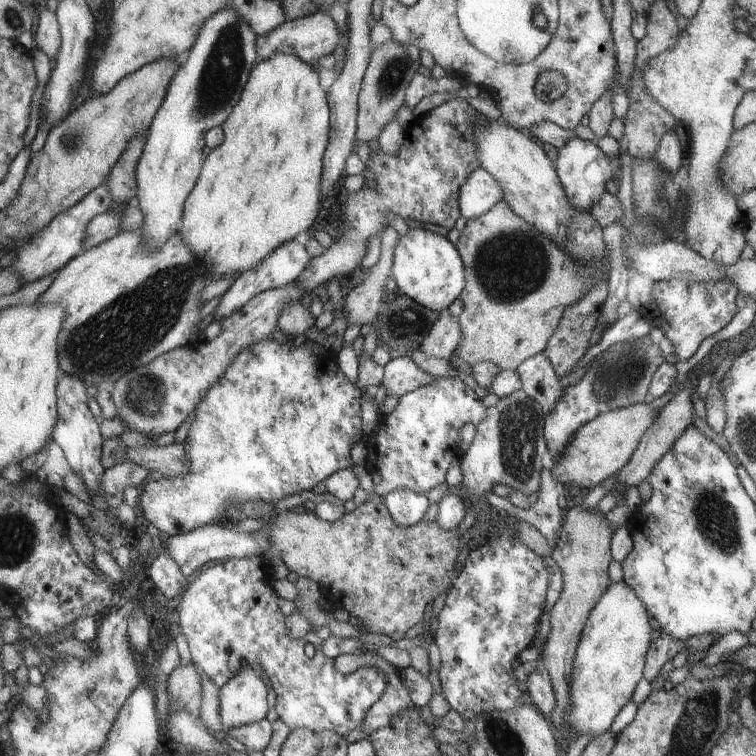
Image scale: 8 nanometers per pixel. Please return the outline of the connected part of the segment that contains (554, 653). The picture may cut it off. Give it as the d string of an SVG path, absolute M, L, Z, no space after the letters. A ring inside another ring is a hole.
M583 504L569 506L563 512L563 520L567 522L561 526L561 534L557 538L557 544L553 546L549 558L557 564L561 576L563 576L563 590L559 598L555 600L551 608L551 632L547 640L547 670L553 680L555 690L555 708L551 712L553 724L559 730L559 736L567 736L561 728L561 712L567 706L569 698L569 670L573 670L573 654L577 654L577 642L581 640L581 634L585 630L585 622L589 620L589 614L597 608L597 602L605 596L605 590L609 590L611 580L607 576L611 558L611 542L613 542L613 528L605 522L603 514L599 512L599 506L587 508Z

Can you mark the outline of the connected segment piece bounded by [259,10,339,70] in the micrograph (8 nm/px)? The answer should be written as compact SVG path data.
M321 10L313 16L307 16L307 18L297 18L297 20L289 20L285 26L281 26L279 30L273 30L273 34L269 36L261 36L261 42L259 42L259 56L261 60L273 56L275 52L291 52L291 54L297 54L299 60L305 60L305 62L313 62L317 66L317 70L321 70L321 66L317 64L319 58L323 56L329 56L333 54L333 50L337 48L337 42L339 42L339 28L335 24L335 20L331 20L331 14L329 10Z

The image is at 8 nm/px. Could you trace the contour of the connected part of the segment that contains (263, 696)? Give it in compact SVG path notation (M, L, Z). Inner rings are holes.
M253 662L235 674L233 682L221 690L221 716L225 728L245 726L251 722L261 722L269 714L269 688L267 680L261 678L263 670Z

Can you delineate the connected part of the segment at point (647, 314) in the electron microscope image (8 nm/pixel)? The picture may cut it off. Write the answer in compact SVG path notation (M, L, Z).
M729 278L721 280L663 280L663 282L653 282L649 300L645 306L637 308L637 314L657 330L661 330L663 338L669 342L675 354L675 362L687 362L701 346L703 340L715 336L721 332L729 320L737 312L737 284L731 282Z

